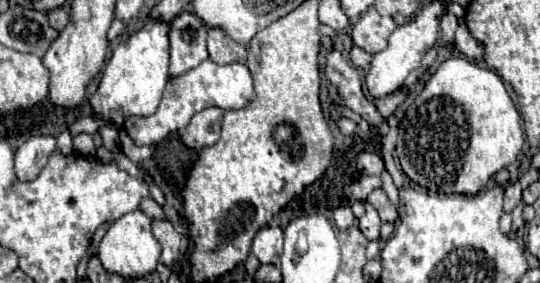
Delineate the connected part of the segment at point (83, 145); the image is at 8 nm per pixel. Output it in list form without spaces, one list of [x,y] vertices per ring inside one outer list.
[[[79,134],[73,140],[73,152],[81,154],[81,156],[89,156],[95,158],[95,146],[93,146],[93,138],[89,134]]]

